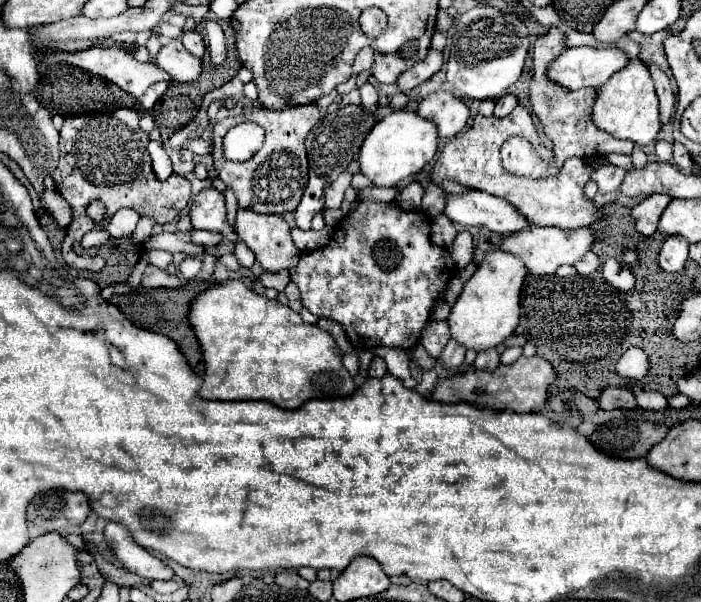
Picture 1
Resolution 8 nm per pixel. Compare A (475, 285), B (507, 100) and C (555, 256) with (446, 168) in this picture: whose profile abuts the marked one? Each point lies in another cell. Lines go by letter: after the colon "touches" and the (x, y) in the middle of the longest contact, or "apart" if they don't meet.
A: apart
B: touches (505, 115)
C: touches (560, 227)

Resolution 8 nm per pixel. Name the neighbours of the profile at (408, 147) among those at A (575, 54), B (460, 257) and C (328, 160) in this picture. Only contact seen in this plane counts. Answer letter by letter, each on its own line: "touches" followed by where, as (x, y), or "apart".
A: apart
B: apart
C: touches (366, 137)

